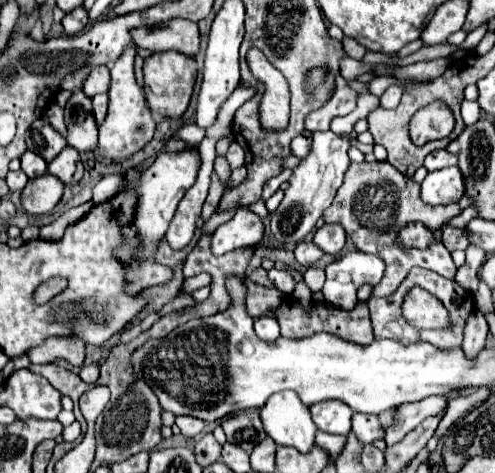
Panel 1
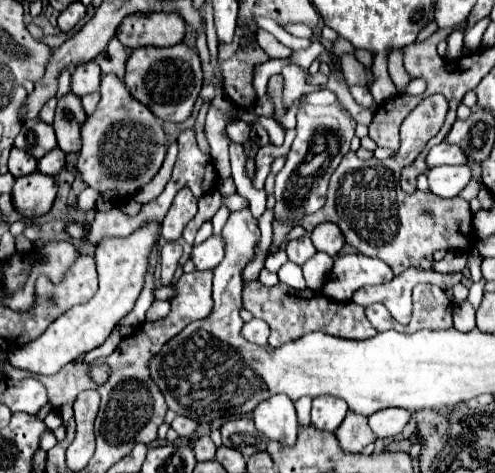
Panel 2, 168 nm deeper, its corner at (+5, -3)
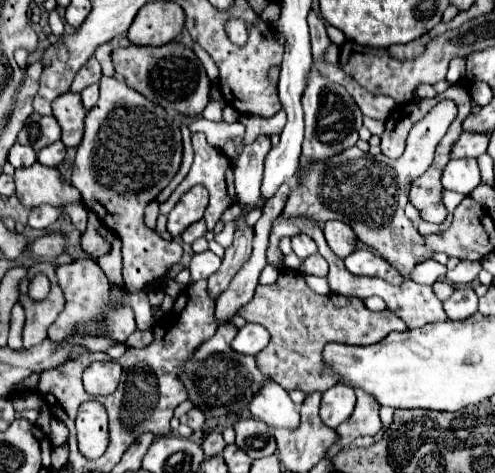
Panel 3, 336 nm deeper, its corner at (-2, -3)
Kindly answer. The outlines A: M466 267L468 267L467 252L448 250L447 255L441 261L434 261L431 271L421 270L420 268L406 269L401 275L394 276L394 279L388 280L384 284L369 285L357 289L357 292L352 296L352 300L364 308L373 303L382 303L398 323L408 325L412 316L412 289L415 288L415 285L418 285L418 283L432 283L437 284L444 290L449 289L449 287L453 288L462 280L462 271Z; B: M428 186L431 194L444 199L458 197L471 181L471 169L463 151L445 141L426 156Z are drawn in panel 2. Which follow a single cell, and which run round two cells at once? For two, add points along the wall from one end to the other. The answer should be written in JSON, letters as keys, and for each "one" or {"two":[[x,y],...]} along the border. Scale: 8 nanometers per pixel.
{"A":{"two":[[432,270],[443,273],[461,272]]},"B":{"two":[[467,164],[441,164],[428,169]]}}

